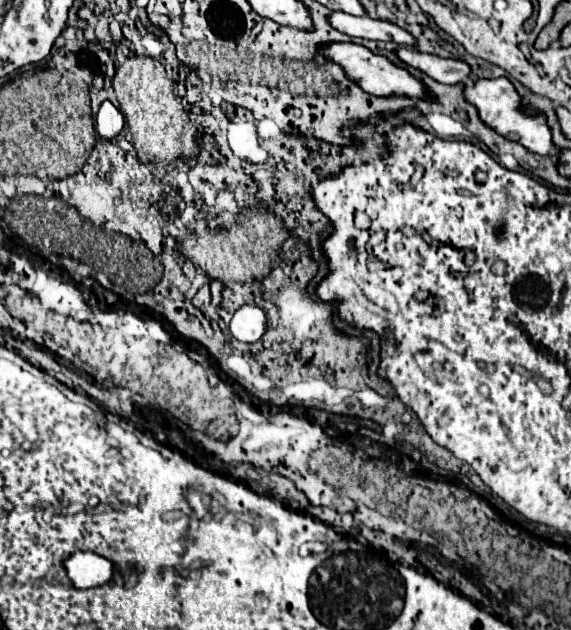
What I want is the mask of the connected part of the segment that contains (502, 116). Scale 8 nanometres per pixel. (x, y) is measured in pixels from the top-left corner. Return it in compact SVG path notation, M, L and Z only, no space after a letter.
M495 78L495 80L477 80L471 86L463 86L463 96L465 100L477 108L477 114L483 124L487 124L491 130L495 130L499 136L519 142L527 150L535 154L549 154L553 150L551 142L551 132L545 124L545 116L527 116L519 110L519 96L511 82L507 78Z

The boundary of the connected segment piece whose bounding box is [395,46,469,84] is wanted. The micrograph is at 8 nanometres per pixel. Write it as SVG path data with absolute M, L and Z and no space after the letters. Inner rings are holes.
M399 46L395 50L395 54L407 64L413 66L417 70L421 70L423 74L431 76L437 82L443 84L461 84L467 80L469 76L469 66L461 60L449 60L449 58L439 58L435 54L423 54L417 52L413 48L403 48Z

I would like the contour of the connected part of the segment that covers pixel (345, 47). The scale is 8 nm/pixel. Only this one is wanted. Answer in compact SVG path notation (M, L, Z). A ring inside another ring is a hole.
M325 42L325 44L317 46L317 54L335 62L337 66L341 66L347 80L351 80L353 84L357 84L361 90L365 90L369 94L377 94L377 96L395 94L395 96L413 96L413 98L425 96L423 84L419 80L415 80L407 70L391 64L387 58L373 54L363 46L349 44L349 42Z

